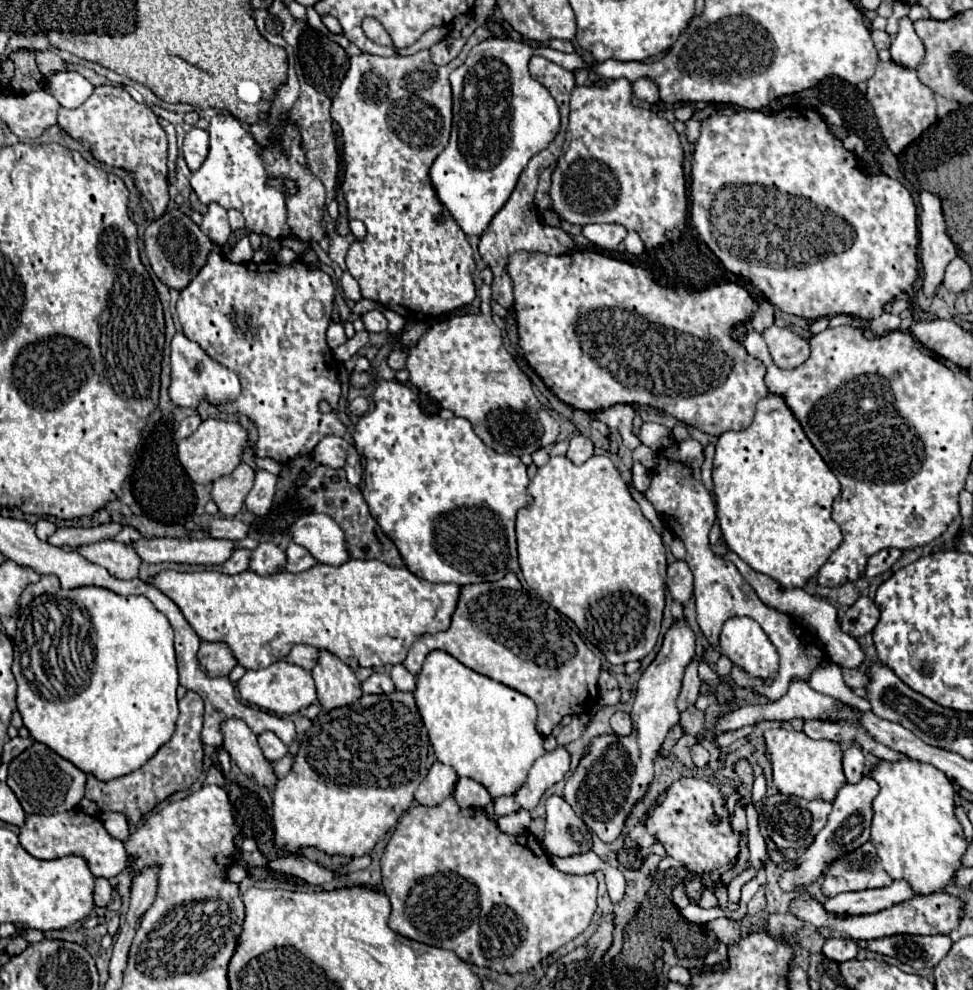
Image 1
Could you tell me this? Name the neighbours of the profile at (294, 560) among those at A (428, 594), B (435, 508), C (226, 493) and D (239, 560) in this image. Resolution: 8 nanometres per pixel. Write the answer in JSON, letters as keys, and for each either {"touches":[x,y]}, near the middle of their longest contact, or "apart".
{"A":{"touches":[301,571]},"B":"apart","C":"apart","D":"apart"}

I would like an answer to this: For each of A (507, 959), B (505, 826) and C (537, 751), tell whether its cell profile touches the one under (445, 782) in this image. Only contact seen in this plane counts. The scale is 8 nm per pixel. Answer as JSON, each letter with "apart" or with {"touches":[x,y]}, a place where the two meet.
{"A":{"touches":[432,806]},"B":"apart","C":{"touches":[449,766]}}

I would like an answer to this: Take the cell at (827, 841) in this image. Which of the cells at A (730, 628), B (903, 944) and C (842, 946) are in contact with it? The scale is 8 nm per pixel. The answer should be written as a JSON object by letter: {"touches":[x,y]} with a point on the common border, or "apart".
{"A":"apart","B":"apart","C":"apart"}

